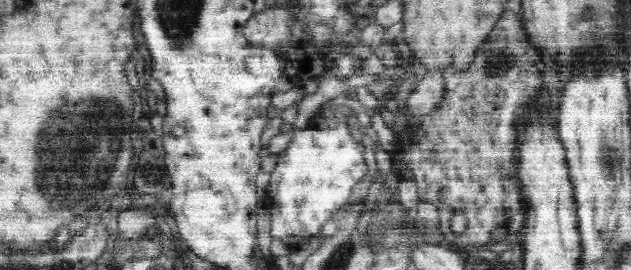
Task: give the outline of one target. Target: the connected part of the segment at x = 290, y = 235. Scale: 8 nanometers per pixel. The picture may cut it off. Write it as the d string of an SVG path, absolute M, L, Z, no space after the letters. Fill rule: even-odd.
M318 114L320 124L295 130L287 148L277 155L266 190L270 210L271 236L280 238L290 250L301 242L318 237L327 220L337 216L350 198L352 188L368 174L364 144L356 141L348 117L350 114Z

